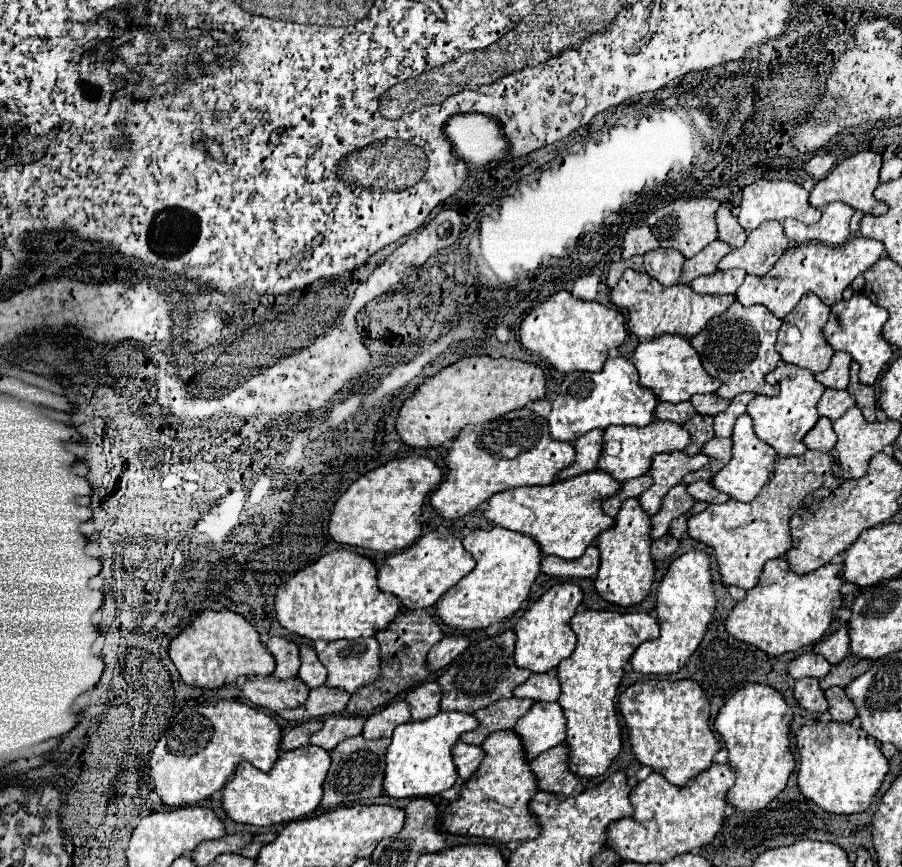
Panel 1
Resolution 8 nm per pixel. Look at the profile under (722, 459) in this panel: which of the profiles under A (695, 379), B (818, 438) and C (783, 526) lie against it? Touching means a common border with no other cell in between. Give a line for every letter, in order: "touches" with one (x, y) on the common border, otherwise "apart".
A: apart
B: apart
C: apart

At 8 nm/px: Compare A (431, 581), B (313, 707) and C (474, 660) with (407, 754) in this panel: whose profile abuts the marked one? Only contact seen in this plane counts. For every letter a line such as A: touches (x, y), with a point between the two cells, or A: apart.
A: apart
B: apart
C: touches (458, 710)

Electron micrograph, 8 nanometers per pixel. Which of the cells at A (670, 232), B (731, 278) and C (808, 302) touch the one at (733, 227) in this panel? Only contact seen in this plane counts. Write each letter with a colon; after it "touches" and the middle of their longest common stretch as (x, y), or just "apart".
A: touches (716, 221)
B: apart
C: apart

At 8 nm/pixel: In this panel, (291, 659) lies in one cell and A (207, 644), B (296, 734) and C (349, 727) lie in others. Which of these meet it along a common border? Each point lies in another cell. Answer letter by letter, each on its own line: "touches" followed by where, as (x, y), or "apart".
A: touches (272, 658)
B: apart
C: apart

